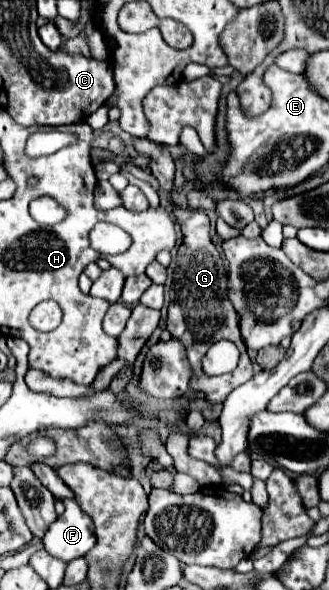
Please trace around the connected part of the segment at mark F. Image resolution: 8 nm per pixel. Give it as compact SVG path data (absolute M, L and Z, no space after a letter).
M75 500L61 502L65 504L65 512L45 532L43 548L55 558L71 562L85 556L95 546L93 522Z

